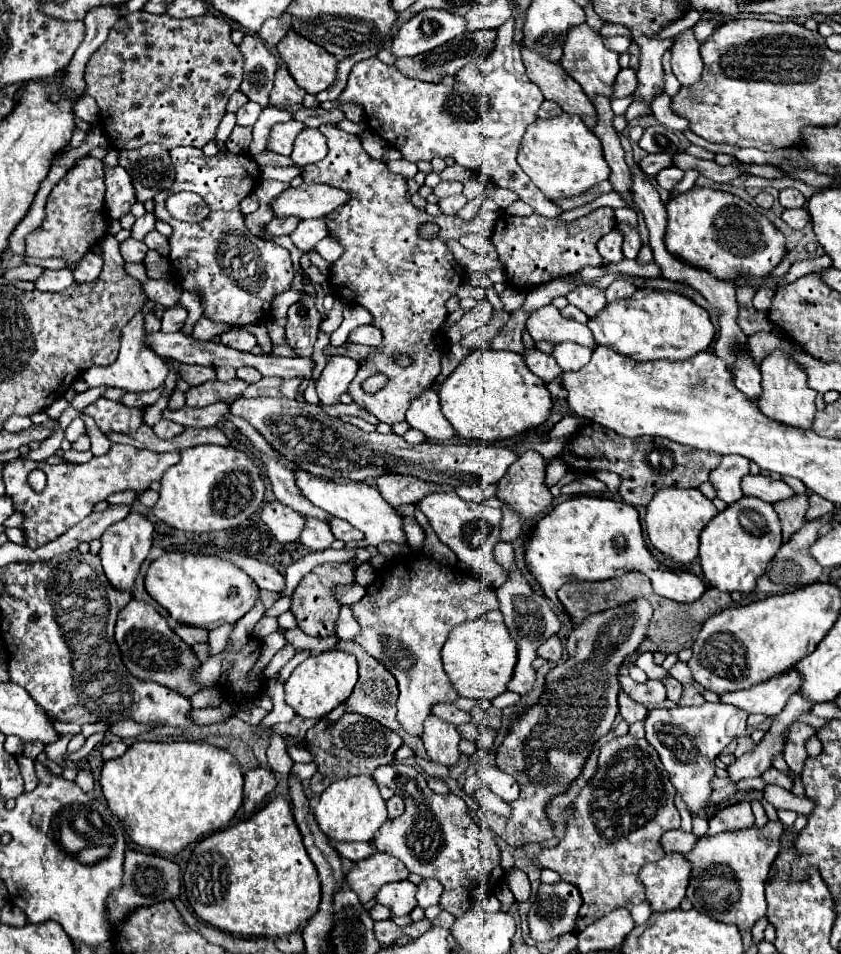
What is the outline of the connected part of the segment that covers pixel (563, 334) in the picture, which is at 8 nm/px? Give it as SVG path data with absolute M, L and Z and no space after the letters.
M555 305L541 307L539 311L531 311L527 317L525 329L533 337L533 341L551 341L551 343L561 343L561 341L575 341L585 347L593 347L595 339L591 337L591 331L571 319L563 319L559 309Z

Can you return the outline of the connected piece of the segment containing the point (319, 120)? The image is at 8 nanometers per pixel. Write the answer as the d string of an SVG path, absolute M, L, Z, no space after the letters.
M319 105L313 107L313 109L299 109L295 115L293 115L295 121L303 121L307 127L319 127L323 123L339 123L345 119L345 113L339 111L339 109L331 109L331 111L325 111L321 109Z

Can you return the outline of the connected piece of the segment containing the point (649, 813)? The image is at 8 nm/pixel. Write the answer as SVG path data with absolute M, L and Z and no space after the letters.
M623 735L601 747L595 777L581 791L577 803L567 813L567 835L561 839L557 847L543 849L535 859L541 867L557 871L561 881L573 883L579 889L583 897L583 907L579 909L575 933L583 931L593 921L609 915L615 907L631 911L635 905L645 901L645 889L637 881L637 873L645 863L655 863L665 855L659 843L661 835L669 829L681 827L681 817L675 809L673 797L675 787L671 785L657 751L645 739L637 741L631 735Z

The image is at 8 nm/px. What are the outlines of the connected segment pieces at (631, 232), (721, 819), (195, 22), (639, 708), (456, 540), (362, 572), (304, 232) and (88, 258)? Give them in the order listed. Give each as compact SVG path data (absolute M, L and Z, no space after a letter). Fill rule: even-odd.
M617 223L615 227L619 233L623 233L623 255L625 259L637 259L639 255L639 249L641 249L641 239L639 239L639 233L635 227L627 225L627 223Z
M741 801L735 805L729 805L725 809L719 809L711 817L711 827L707 835L717 835L721 831L731 831L731 829L747 829L753 827L753 813L749 801Z
M135 11L119 19L111 27L107 43L91 55L85 67L85 93L91 95L101 109L101 125L109 135L109 143L117 149L135 149L145 143L159 143L167 149L179 145L203 147L213 141L217 125L225 115L227 99L239 89L243 79L243 55L231 43L231 27L223 17L203 15L191 19L173 19L167 15L151 15Z
M619 691L619 713L627 723L635 723L643 721L643 717L647 715L647 707L635 703L629 695L625 695L625 691Z
M431 493L431 495L427 495L427 499L421 499L417 505L429 519L439 541L443 545L447 545L461 563L465 563L469 569L473 569L493 589L497 589L505 583L507 571L493 557L493 547L501 541L501 537L499 537L501 509L493 509L485 503L463 501L455 493ZM473 521L479 521L479 523L473 523Z
M363 563L361 567L355 569L355 581L357 581L359 585L367 587L367 585L373 583L373 579L375 579L375 569L373 569L369 563Z
M307 219L297 225L297 229L291 233L291 239L297 249L303 253L311 251L323 237L327 237L327 227L323 219Z
M87 253L83 257L83 261L79 261L75 265L73 275L75 275L77 283L87 283L87 281L93 281L95 277L99 277L101 269L103 269L103 259L95 253Z

